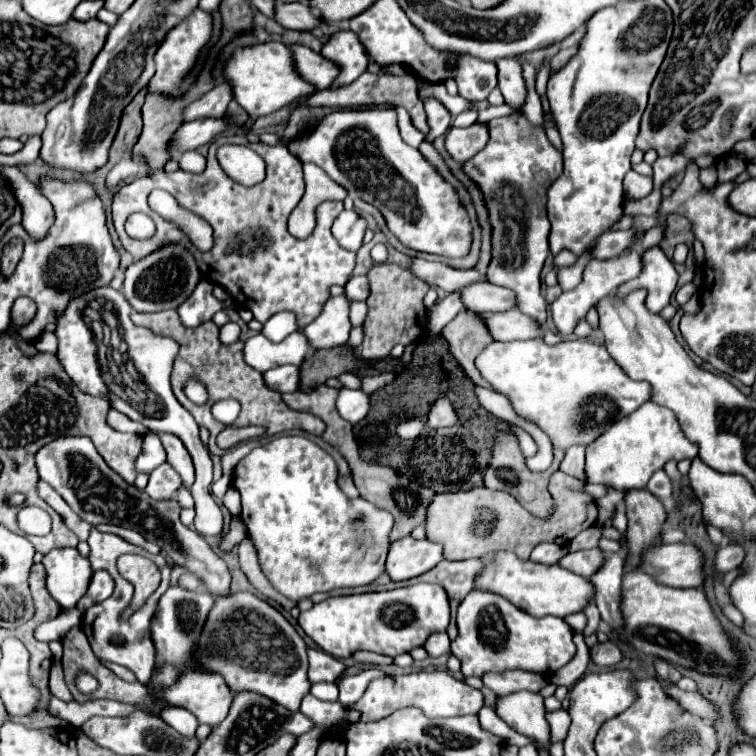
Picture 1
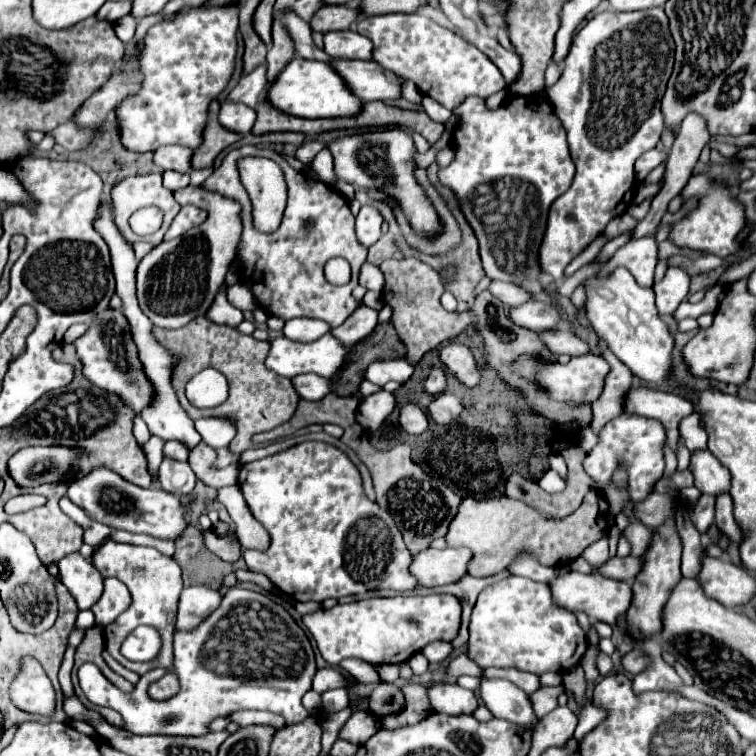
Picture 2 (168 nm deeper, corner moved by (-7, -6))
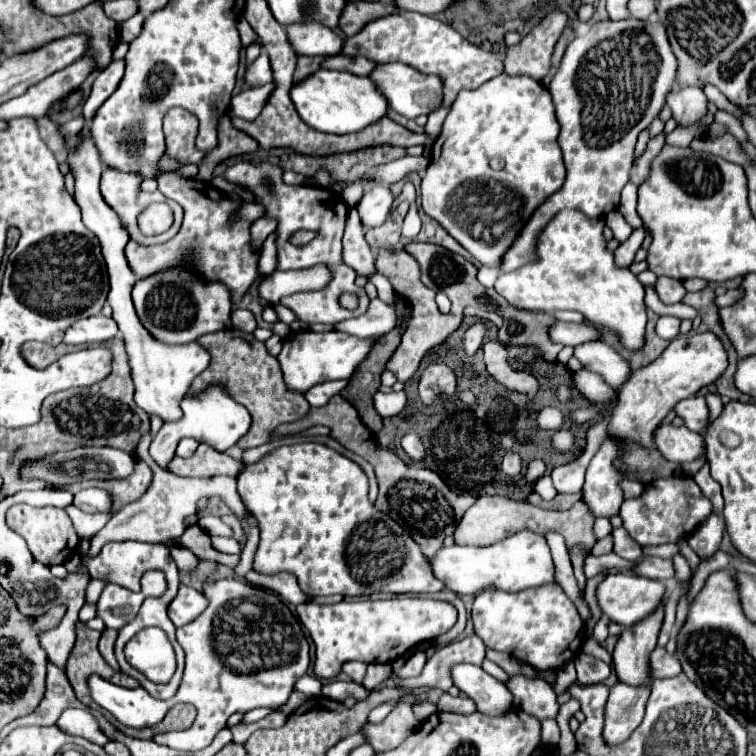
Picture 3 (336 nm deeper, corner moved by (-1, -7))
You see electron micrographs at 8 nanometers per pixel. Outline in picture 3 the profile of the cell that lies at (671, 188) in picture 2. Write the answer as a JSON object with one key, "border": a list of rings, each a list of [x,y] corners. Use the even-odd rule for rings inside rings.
{"border":[[[701,87],[673,89],[667,95],[667,105],[679,125],[691,125],[707,113],[707,97]]]}

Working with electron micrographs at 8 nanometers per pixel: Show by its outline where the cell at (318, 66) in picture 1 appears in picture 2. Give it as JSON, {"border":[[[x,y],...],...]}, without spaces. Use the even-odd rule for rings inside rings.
{"border":[[[333,60],[333,70],[339,70],[343,82],[351,86],[351,92],[363,102],[391,100],[401,96],[403,78],[381,68],[377,62],[365,60]]]}

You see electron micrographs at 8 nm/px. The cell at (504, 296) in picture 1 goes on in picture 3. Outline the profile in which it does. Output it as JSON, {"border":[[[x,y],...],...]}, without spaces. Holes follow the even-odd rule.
{"border":[[[557,321],[551,331],[549,331],[551,339],[555,343],[561,343],[561,345],[571,345],[571,347],[577,347],[581,343],[589,343],[589,341],[599,341],[601,339],[601,331],[593,325],[587,325],[587,323],[563,323],[563,321]]]}

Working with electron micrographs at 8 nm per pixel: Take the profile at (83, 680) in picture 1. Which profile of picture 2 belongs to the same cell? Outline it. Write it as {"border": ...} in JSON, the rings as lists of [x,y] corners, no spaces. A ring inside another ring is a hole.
{"border":[[[229,588],[223,596],[221,606],[195,630],[191,632],[175,632],[175,644],[173,644],[173,668],[179,678],[179,692],[171,696],[169,700],[153,700],[149,698],[149,684],[139,686],[141,682],[147,682],[147,674],[141,676],[135,690],[125,694],[117,690],[93,664],[83,664],[77,672],[81,690],[85,692],[87,700],[97,706],[107,706],[117,710],[123,716],[123,728],[133,734],[167,734],[167,736],[201,736],[207,734],[207,724],[213,718],[229,716],[237,710],[267,710],[275,712],[285,718],[285,724],[291,726],[295,722],[303,722],[303,718],[309,718],[309,712],[303,708],[301,698],[307,690],[311,690],[311,678],[317,672],[315,656],[309,638],[305,632],[295,624],[295,620],[287,614],[287,610],[279,604],[275,604],[271,598],[263,594],[255,594],[251,590],[243,588]]]}

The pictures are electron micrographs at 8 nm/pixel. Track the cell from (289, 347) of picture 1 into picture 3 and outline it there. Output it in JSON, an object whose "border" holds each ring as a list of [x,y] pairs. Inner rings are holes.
{"border":[[[297,331],[287,335],[283,341],[283,349],[279,353],[279,363],[283,369],[285,385],[293,391],[305,393],[309,387],[319,385],[323,381],[335,381],[335,379],[349,379],[355,369],[363,363],[363,359],[369,355],[371,347],[377,343],[377,335],[369,339],[359,339],[341,331],[327,331],[327,333],[313,333],[313,331]]]}

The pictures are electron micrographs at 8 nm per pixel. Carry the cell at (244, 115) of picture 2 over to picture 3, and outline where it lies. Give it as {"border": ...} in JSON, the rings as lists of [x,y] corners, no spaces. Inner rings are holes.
{"border":[[[273,83],[241,91],[231,99],[229,117],[241,117],[241,119],[253,121],[265,107],[265,99],[269,99],[269,91],[273,91]]]}

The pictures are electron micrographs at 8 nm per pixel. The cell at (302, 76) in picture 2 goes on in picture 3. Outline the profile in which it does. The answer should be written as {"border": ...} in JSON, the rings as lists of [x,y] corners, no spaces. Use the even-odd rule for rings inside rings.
{"border":[[[321,69],[303,83],[291,87],[291,99],[297,107],[301,119],[317,131],[325,133],[357,133],[369,123],[377,123],[377,119],[389,113],[389,103],[377,89],[377,85],[369,77],[359,77],[353,73],[341,71],[327,71]]]}

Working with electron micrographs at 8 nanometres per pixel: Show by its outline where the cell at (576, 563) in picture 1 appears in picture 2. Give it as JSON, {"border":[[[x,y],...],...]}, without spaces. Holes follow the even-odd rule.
{"border":[[[625,556],[625,558],[609,558],[605,564],[597,566],[593,572],[607,574],[607,578],[619,578],[625,582],[633,582],[637,572],[641,570],[641,558]]]}

